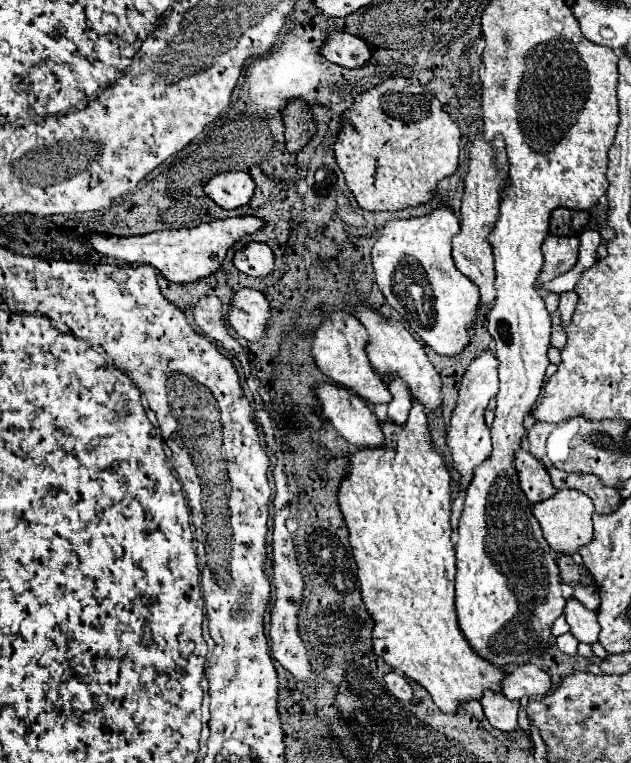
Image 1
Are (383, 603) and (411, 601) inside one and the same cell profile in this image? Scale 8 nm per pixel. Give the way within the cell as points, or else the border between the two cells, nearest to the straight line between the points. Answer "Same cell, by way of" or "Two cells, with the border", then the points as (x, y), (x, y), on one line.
Same cell, by way of (398, 606)

